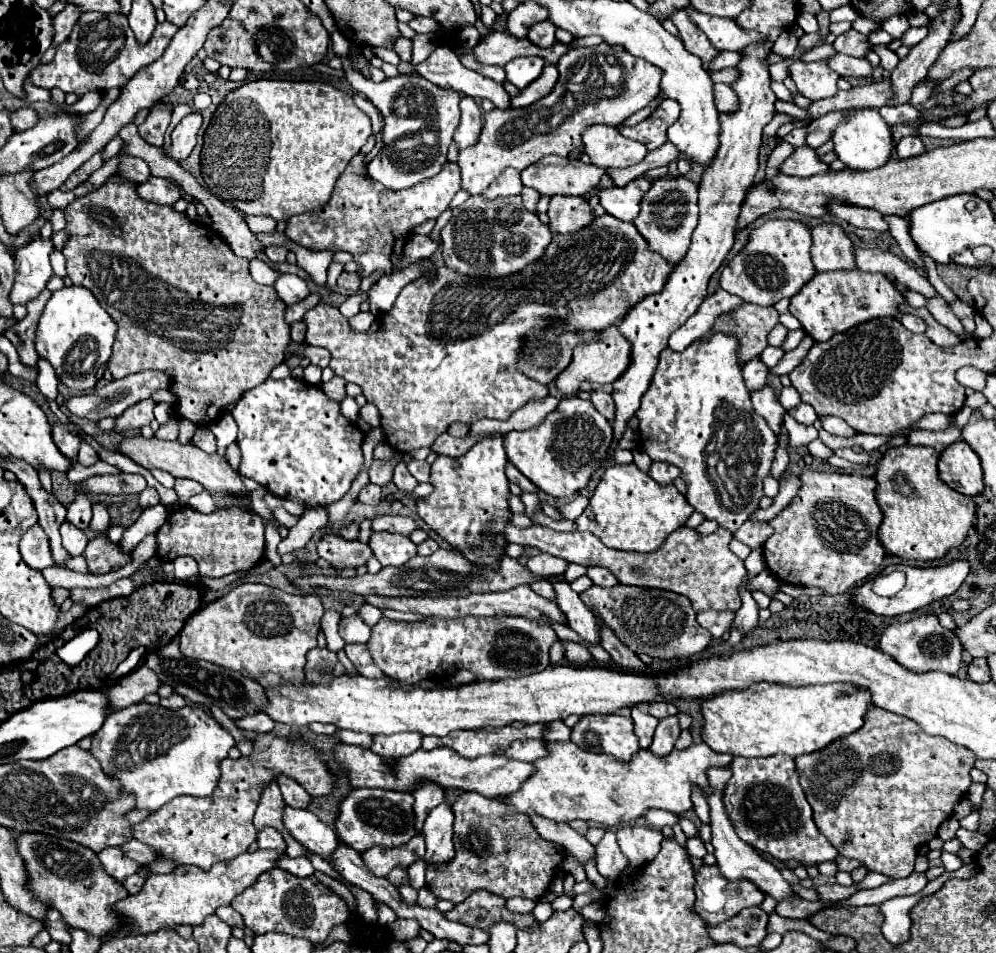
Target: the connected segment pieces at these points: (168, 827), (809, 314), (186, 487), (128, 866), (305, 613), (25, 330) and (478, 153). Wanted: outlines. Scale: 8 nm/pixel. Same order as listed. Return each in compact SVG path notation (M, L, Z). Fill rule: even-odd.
M255 734L251 756L223 760L221 780L211 796L179 796L163 804L163 808L153 812L141 824L135 824L135 838L143 844L151 844L163 860L175 860L177 864L189 864L201 870L209 870L217 862L233 860L247 852L247 848L255 842L257 830L253 826L253 814L263 788L277 782L277 776L295 780L313 798L327 796L335 788L335 776L327 768L327 760L321 750L305 744L301 738Z
M863 270L821 272L799 290L799 296L791 298L789 312L801 322L801 328L807 336L811 336L815 342L827 342L833 334L845 332L871 318L895 316L899 302L905 302L905 298L883 274Z
M175 480L175 494L179 496L179 500L175 502L177 506L185 506L187 498L191 498L193 494L203 492L203 488L199 488L199 484L195 484L195 480Z
M119 846L115 848L105 848L103 852L99 852L99 860L103 864L103 868L119 882L123 882L127 876L135 874L139 864L135 864L133 860L129 860L123 850Z
M239 584L187 618L179 634L179 646L185 656L237 670L263 688L279 684L279 680L303 682L305 656L317 646L321 616L323 604L315 594L299 596L265 584Z
M47 288L41 290L39 296L33 298L31 304L27 304L27 310L29 310L27 316L23 320L19 320L9 332L5 332L5 336L17 348L19 360L23 366L37 368L39 356L35 356L35 324L37 324L49 298L51 298L51 290L47 290Z
M601 44L601 46L595 46L595 48L569 50L557 62L557 70L559 70L559 80L557 80L557 84L555 84L555 88L551 90L549 96L537 100L531 106L519 108L519 110L499 110L499 108L495 108L495 110L485 114L485 122L483 122L483 128L481 128L477 144L471 146L471 148L459 150L459 156L457 156L457 164L461 168L461 180L463 180L461 188L465 192L469 192L471 196L483 194L483 190L507 166L513 166L513 168L517 168L521 172L529 164L535 164L537 160L541 160L543 156L551 156L551 154L567 156L573 148L577 148L581 144L583 128L587 128L591 124L609 124L609 126L621 124L631 114L635 114L637 110L645 108L657 96L657 92L660 89L661 72L659 72L659 68L655 68L653 64L643 60L643 58L631 56L629 52L621 52L617 56L617 52L611 46L607 46L607 44ZM597 56L605 56L605 58L613 58L615 60L615 64L619 68L619 80L615 80L615 82L613 80L605 80L605 70L603 70L603 64L597 62Z

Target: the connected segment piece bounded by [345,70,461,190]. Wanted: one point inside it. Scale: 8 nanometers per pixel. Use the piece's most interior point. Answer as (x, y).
(420, 118)

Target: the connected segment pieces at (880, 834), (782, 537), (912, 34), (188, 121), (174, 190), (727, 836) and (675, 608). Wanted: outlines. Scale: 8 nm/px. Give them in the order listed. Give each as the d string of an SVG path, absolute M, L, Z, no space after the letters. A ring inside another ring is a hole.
M871 708L865 714L865 724L857 732L853 732L851 736L843 736L839 740L833 740L831 744L827 744L819 752L811 752L811 754L795 758L795 768L799 772L799 784L801 784L807 800L809 800L809 804L813 808L813 816L815 816L817 828L821 830L821 834L825 838L829 838L829 842L837 848L837 852L841 856L857 858L857 860L863 860L863 862L871 862L871 870L873 872L885 874L889 878L907 878L913 872L913 864L915 864L915 858L917 858L915 848L937 836L937 828L941 826L941 822L947 820L953 814L953 806L967 794L967 790L971 786L969 772L973 768L973 762L975 762L975 754L971 750L967 750L967 748L963 748L959 744L953 744L953 742L949 742L943 736L927 736L913 720L907 720L903 716L895 716L893 712L883 712L881 708Z
M805 470L801 474L801 488L793 502L769 524L775 534L763 546L763 556L767 568L779 582L789 582L795 586L817 586L827 594L845 594L853 586L867 580L883 562L885 550L877 540L877 528L881 524L881 508L875 500L875 478L863 474L837 474L837 472L813 472Z
M930 23L923 27L913 28L910 27L907 32L901 37L903 45L913 47L918 44L929 33Z
M189 114L185 116L171 132L171 146L165 148L167 158L175 160L175 162L183 162L191 150L195 148L197 142L197 132L201 128L201 114Z
M151 176L147 182L137 186L137 196L147 200L147 202L155 202L155 204L175 204L181 198L179 186L165 180L165 178L155 178Z
M727 766L727 768L711 768L711 784L715 784L715 794L707 796L707 802L709 802L709 806L711 806L711 832L713 832L711 844L713 844L713 848L715 848L717 866L719 866L721 874L723 874L727 880L741 880L741 878L751 880L761 892L773 896L777 902L779 902L779 900L785 900L785 898L793 896L793 892L791 892L791 886L783 880L781 872L779 872L773 864L769 864L769 862L765 862L763 858L759 858L759 854L757 854L749 844L745 844L743 840L739 840L739 836L737 836L735 830L731 828L731 820L729 820L729 816L725 814L725 806L723 806L723 800L721 800L725 782L731 778L731 772L729 772L729 770L731 770L729 766Z
M617 584L613 588L591 586L581 594L581 600L589 608L597 610L605 624L615 630L619 640L623 640L623 644L635 654L645 652L651 658L661 660L691 658L693 654L703 652L711 640L711 634L697 624L691 602L681 594Z

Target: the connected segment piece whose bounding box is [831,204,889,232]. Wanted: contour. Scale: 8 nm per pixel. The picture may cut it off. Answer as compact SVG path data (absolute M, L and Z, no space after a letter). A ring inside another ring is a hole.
M839 204L839 208L831 208L831 214L837 218L857 226L857 228L871 228L877 232L887 232L889 224L885 222L883 214L869 210L869 208L847 208L847 204Z

